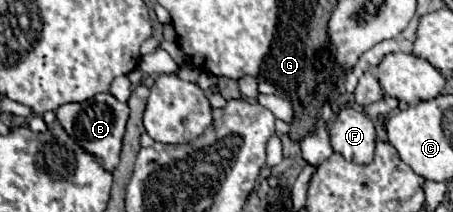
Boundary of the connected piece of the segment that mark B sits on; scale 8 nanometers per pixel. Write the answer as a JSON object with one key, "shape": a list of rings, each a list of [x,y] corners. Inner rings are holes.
{"shape":[[[99,93],[95,97],[91,97],[85,103],[67,103],[61,105],[55,111],[59,123],[63,125],[63,129],[89,153],[97,155],[105,169],[113,171],[119,163],[119,153],[121,153],[121,139],[125,133],[125,123],[129,119],[129,107],[127,103],[117,101],[111,93]]]}

